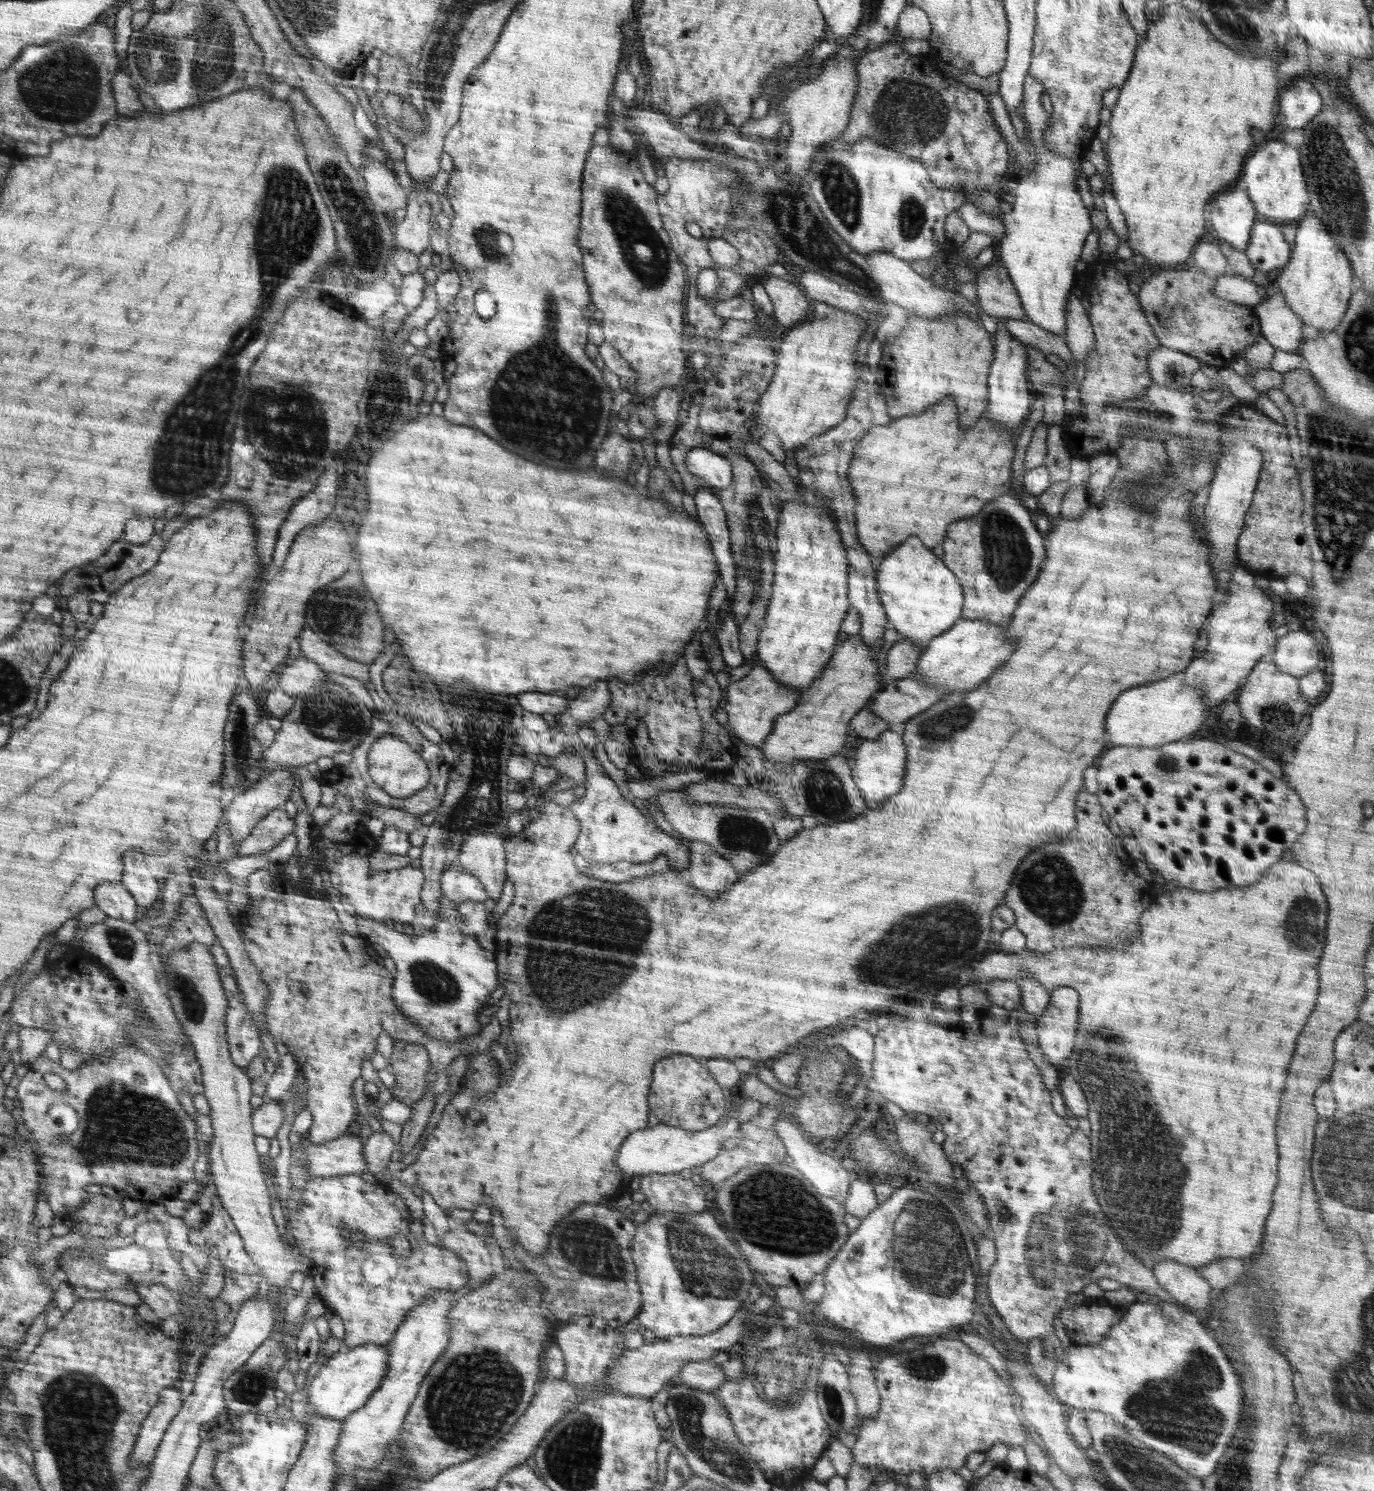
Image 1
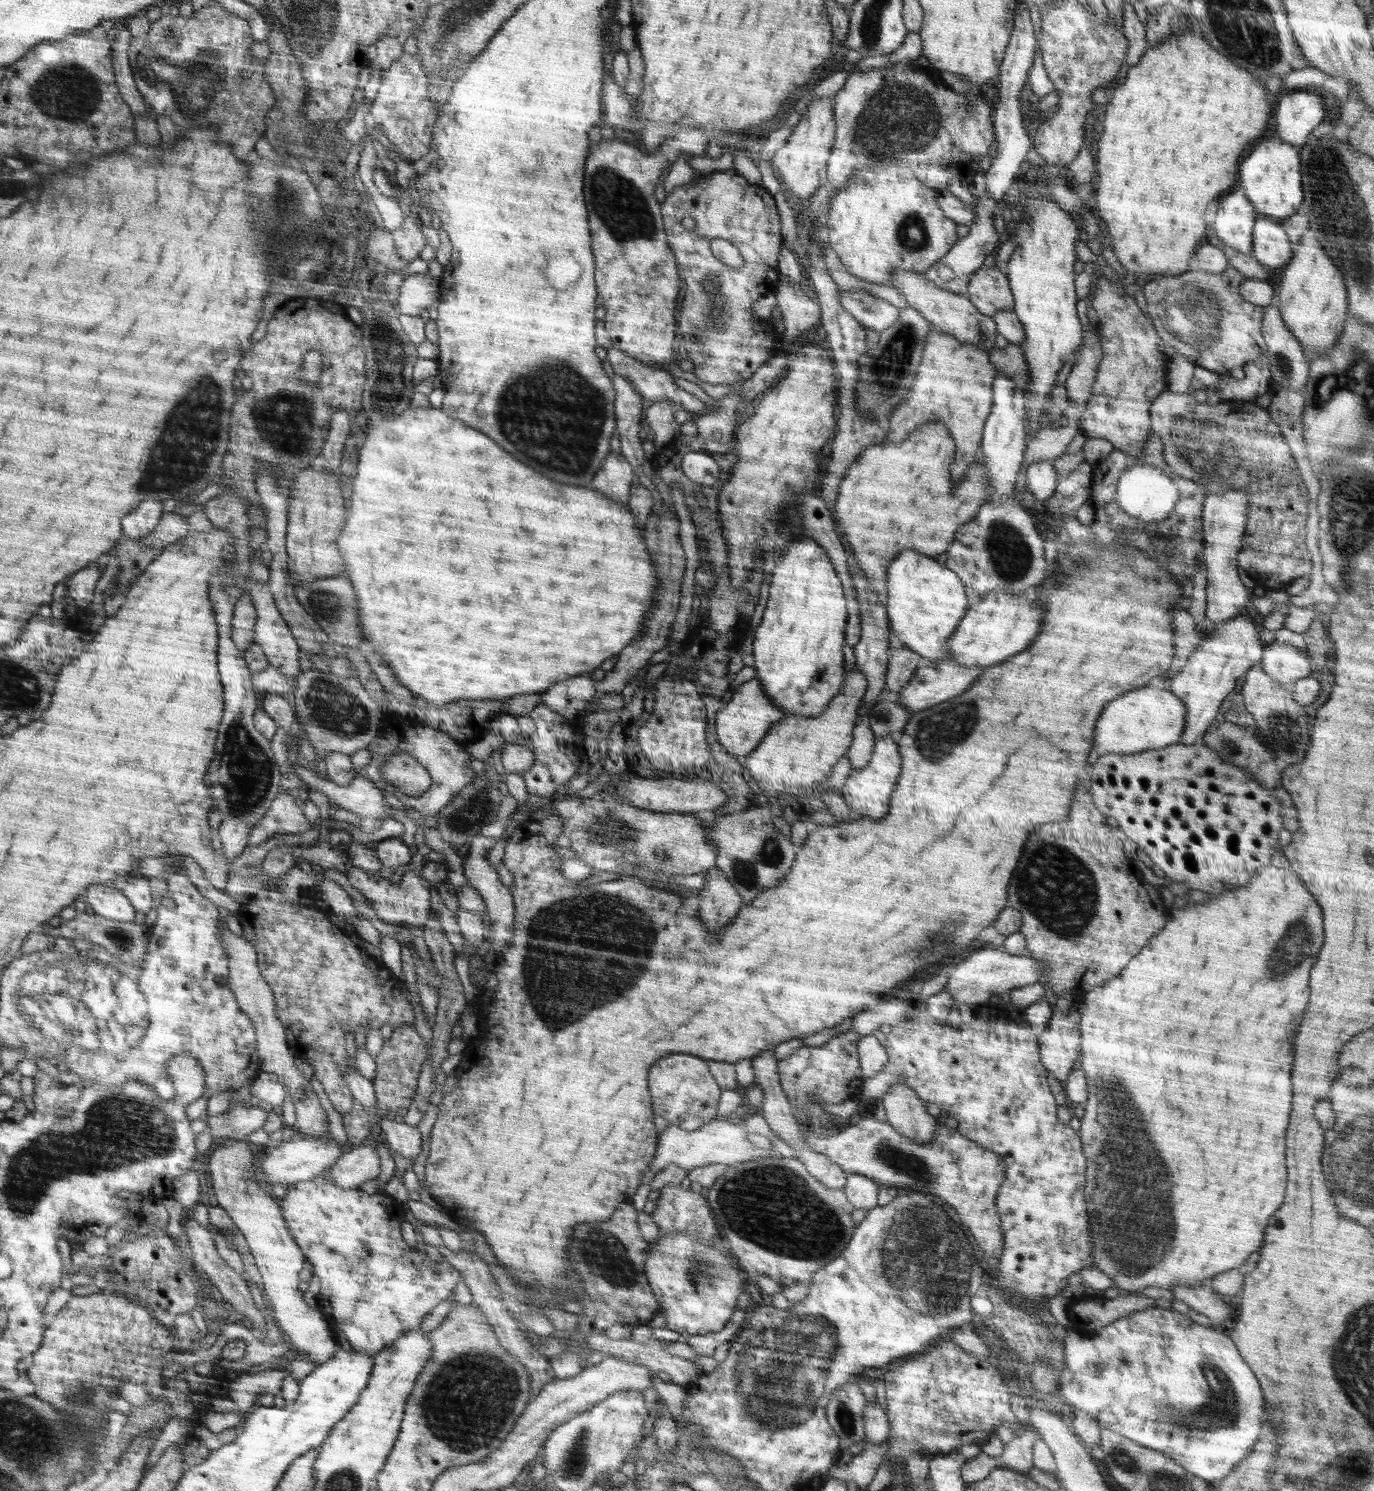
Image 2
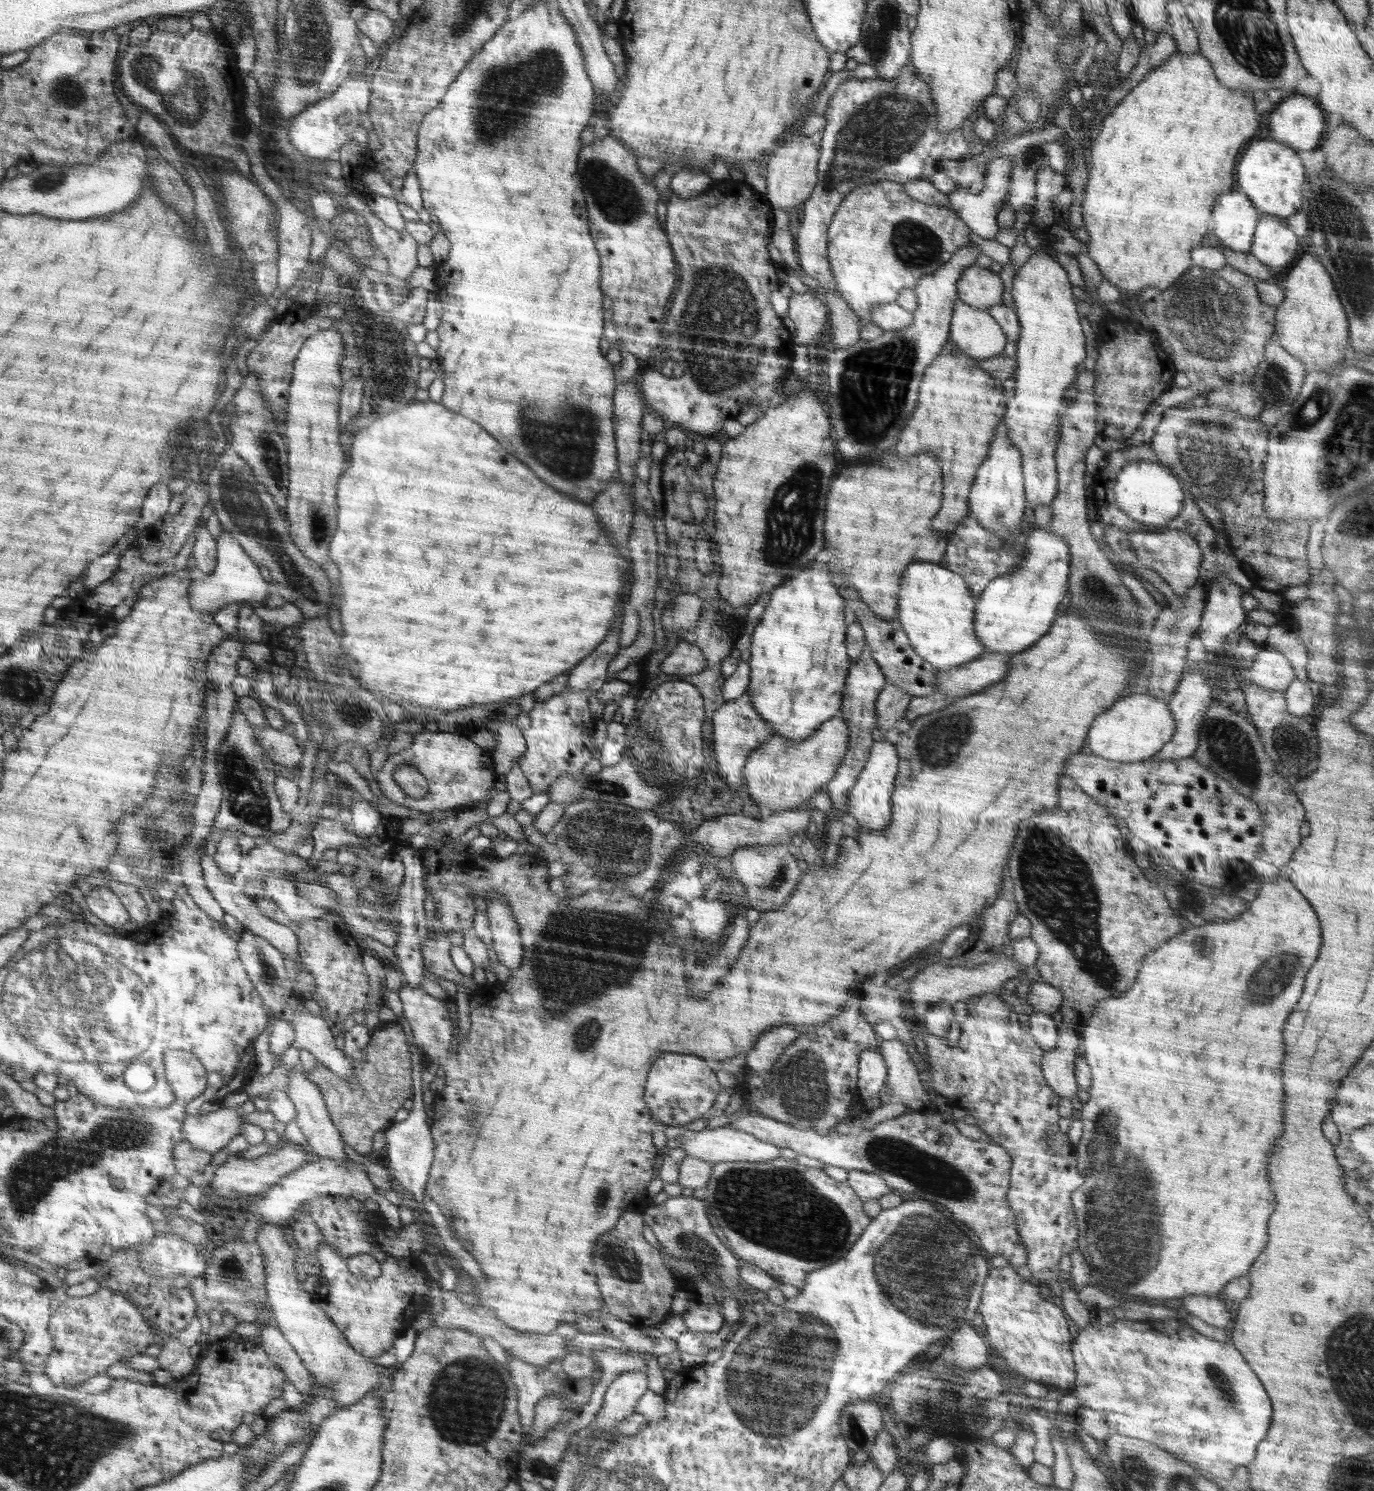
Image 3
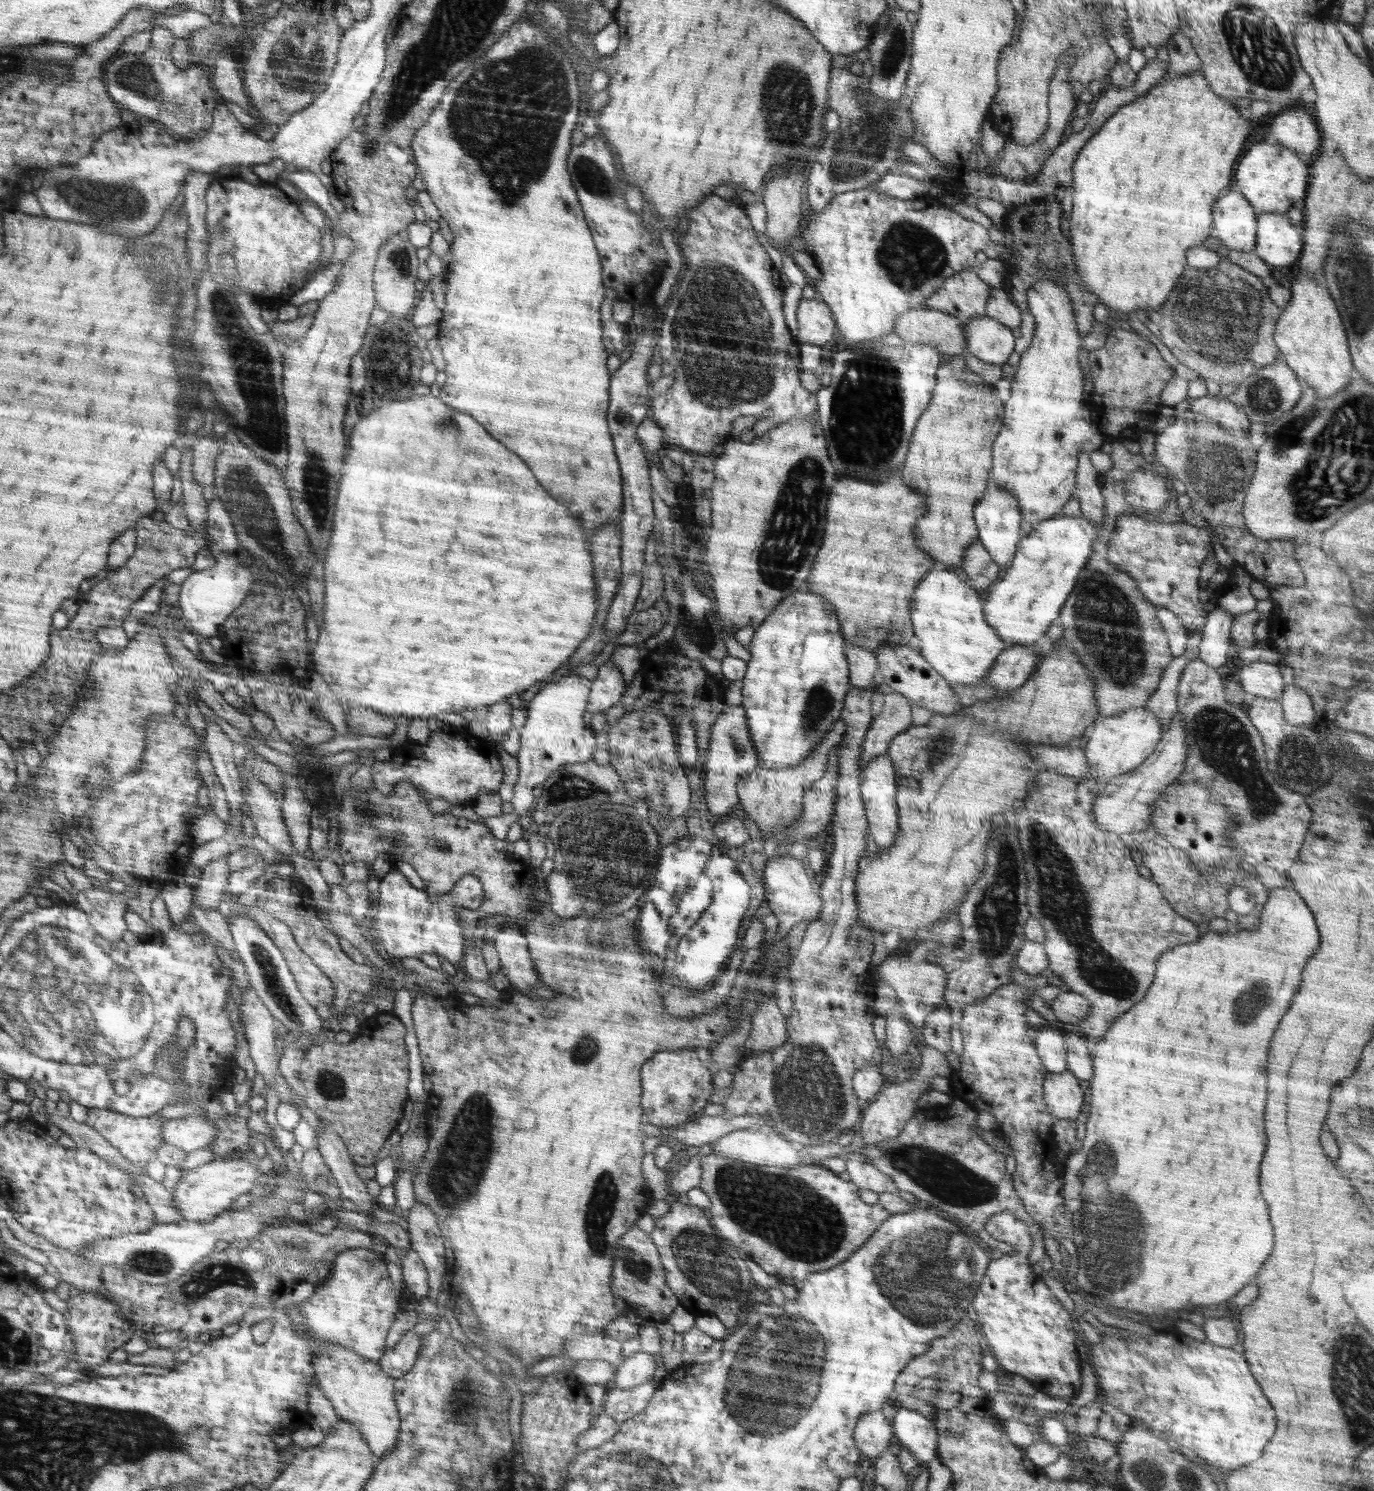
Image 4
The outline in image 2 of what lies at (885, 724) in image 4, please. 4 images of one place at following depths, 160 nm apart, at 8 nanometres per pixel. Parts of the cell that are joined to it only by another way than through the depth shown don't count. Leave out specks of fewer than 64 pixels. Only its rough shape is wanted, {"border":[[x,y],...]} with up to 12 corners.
{"border":[[904,646],[888,653],[886,700],[895,700],[923,658]]}

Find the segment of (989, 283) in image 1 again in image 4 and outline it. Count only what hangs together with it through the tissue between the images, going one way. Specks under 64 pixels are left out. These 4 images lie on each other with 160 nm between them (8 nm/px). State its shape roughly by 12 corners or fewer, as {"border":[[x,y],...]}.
{"border":[[977,268],[947,278],[924,304],[967,320],[985,314],[992,285]]}

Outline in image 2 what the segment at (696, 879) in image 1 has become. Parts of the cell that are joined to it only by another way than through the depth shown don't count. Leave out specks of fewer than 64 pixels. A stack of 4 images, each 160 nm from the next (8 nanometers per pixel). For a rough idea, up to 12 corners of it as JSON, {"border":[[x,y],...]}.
{"border":[[720,869],[703,879],[698,912],[718,932],[742,898]]}

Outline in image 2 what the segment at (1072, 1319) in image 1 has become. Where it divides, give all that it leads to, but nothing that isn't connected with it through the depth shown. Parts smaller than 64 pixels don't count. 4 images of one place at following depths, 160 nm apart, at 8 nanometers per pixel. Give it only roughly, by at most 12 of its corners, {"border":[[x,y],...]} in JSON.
{"border":[[1143,1294],[1071,1304],[1090,1330],[1156,1306]]}

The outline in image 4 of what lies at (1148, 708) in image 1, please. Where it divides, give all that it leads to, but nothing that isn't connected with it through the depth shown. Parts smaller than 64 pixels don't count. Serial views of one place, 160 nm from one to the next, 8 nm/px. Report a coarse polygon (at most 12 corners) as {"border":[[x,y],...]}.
{"border":[[1145,707],[1099,717],[1084,748],[1103,786],[1137,769],[1162,738]]}

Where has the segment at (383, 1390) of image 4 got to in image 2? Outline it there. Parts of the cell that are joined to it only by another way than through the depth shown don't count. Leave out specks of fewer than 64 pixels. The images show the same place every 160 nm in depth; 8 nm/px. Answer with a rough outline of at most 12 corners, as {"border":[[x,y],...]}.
{"border":[[246,1137],[208,1154],[207,1186],[246,1238],[272,1318],[318,1366],[340,1348],[298,1298],[305,1254],[260,1188]]}

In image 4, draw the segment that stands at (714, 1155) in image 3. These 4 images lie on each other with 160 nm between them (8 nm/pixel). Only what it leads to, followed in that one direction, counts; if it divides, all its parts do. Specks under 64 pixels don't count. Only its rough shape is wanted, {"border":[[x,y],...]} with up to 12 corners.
{"border":[[772,1128],[735,1130],[713,1150],[752,1165],[800,1164],[802,1148]]}

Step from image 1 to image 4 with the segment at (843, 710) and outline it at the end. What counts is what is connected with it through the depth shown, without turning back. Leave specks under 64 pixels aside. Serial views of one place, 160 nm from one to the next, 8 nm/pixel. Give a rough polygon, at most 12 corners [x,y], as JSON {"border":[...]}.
{"border":[[840,718],[799,765],[758,766],[739,803],[776,855],[792,857],[804,793],[843,740]]}

